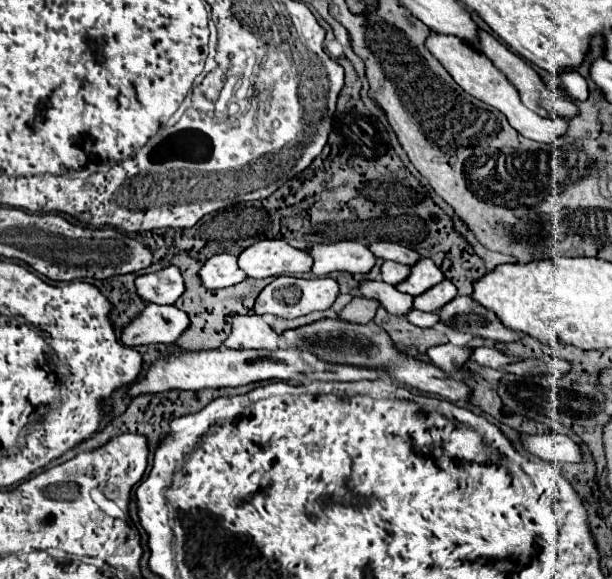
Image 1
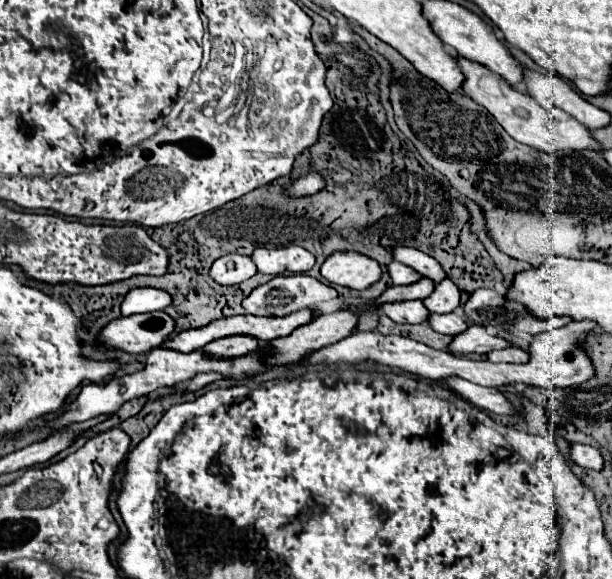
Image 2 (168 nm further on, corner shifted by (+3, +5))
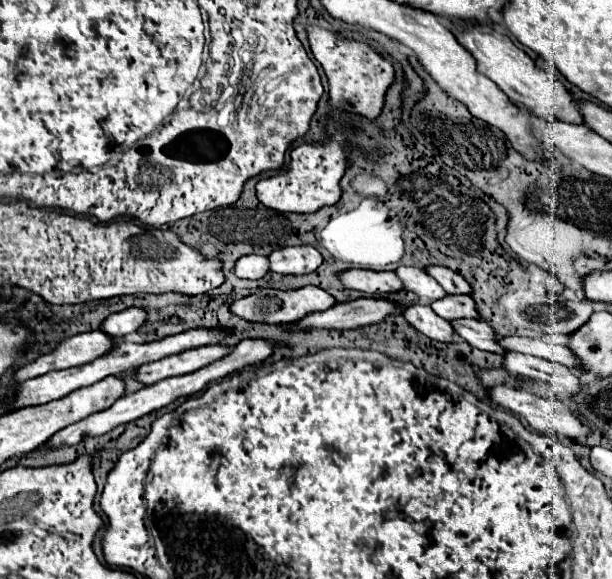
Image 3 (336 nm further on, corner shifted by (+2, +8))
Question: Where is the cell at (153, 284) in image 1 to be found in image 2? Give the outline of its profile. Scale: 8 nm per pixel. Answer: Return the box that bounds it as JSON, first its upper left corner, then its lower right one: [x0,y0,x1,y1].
[122,286,172,316]

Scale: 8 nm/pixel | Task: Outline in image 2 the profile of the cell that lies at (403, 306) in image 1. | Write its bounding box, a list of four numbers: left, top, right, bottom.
[380,300,428,324]

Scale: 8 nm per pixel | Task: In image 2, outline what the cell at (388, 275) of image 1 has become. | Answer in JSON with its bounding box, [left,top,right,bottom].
[388,262,422,284]

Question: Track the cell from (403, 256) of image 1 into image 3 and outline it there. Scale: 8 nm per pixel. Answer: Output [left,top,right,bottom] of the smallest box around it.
[427,267,473,295]

